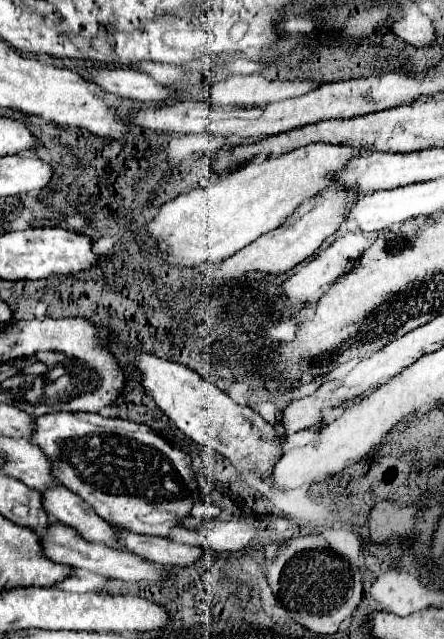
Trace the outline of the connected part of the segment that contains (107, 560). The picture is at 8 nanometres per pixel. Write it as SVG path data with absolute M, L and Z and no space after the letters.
M50 520L50 528L46 528L46 532L40 534L40 544L42 544L44 556L50 556L50 560L54 560L56 564L72 566L74 570L90 570L94 574L102 574L108 578L120 578L126 582L138 582L138 580L158 582L158 580L166 578L166 570L162 566L146 562L126 550L118 552L114 548L106 548L106 544L86 544L86 540L82 540L82 536L78 536L78 532L74 532L72 528L66 528L64 524L58 524L54 520Z

